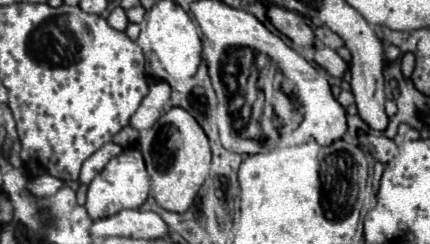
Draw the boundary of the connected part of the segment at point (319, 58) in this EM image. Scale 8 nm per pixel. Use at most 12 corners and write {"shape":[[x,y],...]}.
{"shape":[[316,44],[314,62],[342,78],[348,64],[328,46]]}

